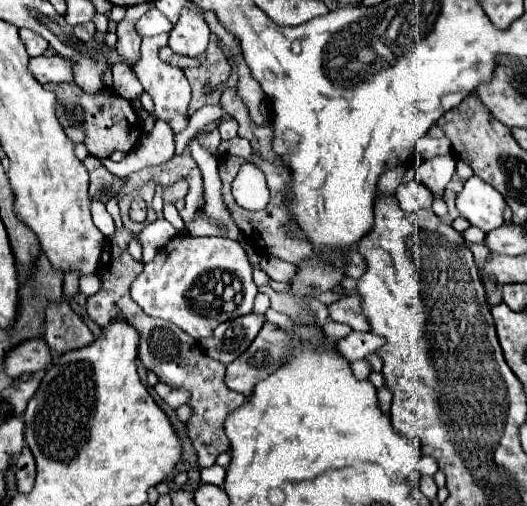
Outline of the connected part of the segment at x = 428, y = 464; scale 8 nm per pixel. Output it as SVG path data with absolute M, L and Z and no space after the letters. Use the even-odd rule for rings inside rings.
M421 457L419 459L419 473L421 475L435 475L435 471L437 471L437 461L433 459L433 457Z

